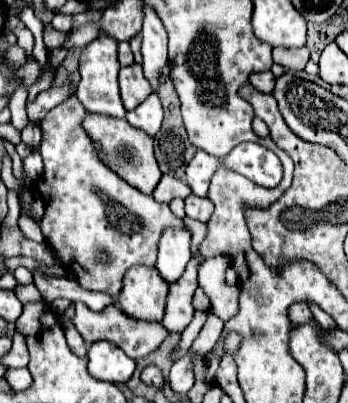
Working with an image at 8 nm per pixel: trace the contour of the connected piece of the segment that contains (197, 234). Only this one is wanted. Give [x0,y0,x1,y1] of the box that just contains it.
[184,217,207,257]

